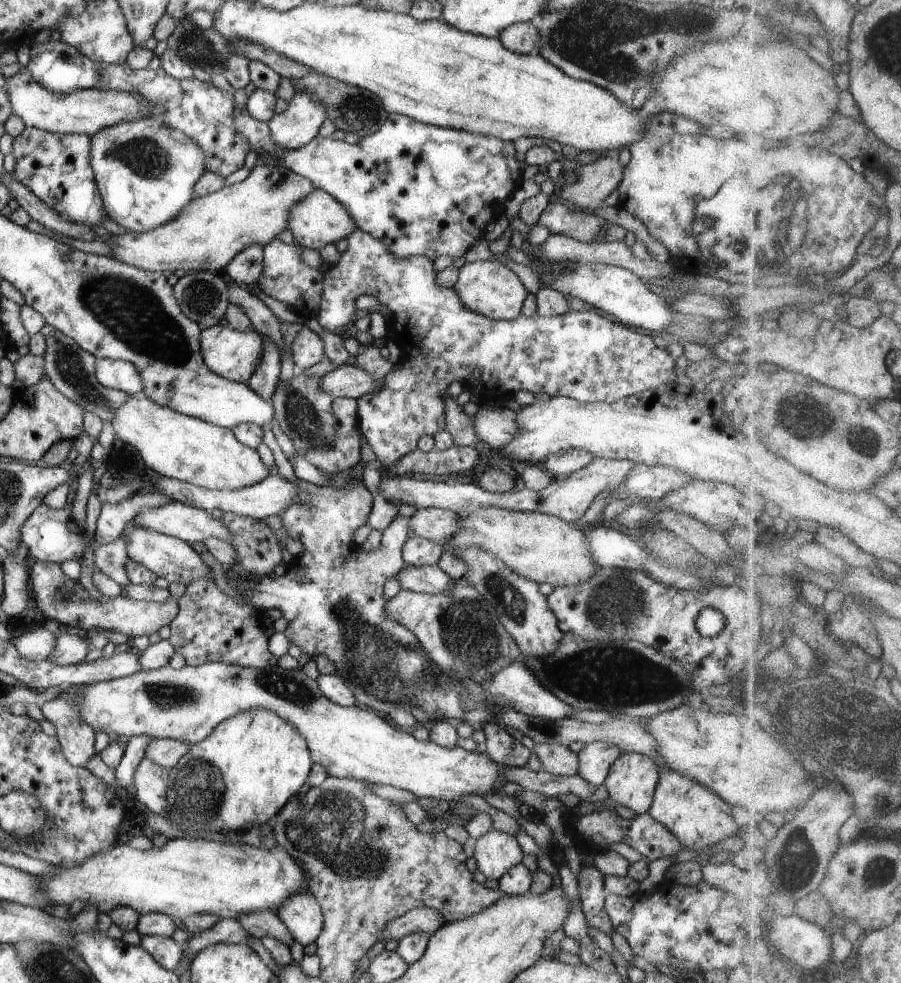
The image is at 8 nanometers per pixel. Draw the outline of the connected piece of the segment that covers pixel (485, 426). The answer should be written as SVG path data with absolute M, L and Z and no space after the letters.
M493 406L492 410L476 413L474 428L480 441L498 451L510 442L518 432L518 414L505 406Z

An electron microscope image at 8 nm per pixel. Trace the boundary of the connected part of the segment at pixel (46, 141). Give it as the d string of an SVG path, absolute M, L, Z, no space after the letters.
M26 127L23 132L13 138L13 156L16 165L13 176L30 189L38 200L42 200L48 208L56 210L64 220L74 224L85 224L91 226L104 226L104 220L108 218L102 198L98 193L94 172L90 164L92 137L88 135L58 134L43 131L37 128Z

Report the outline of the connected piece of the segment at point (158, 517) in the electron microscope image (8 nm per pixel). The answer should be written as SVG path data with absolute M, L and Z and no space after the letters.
M168 502L160 508L145 508L133 518L133 522L141 527L173 536L191 545L194 542L204 542L208 538L216 538L232 545L232 532L221 519L213 518L208 511L188 506L181 502Z

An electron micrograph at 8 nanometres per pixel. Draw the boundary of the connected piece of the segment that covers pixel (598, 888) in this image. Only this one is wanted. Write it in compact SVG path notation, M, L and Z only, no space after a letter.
M582 865L577 877L580 906L582 906L582 912L584 912L586 924L610 936L614 932L614 928L610 917L604 910L604 902L609 894L604 888L602 878L604 878L604 875L595 865Z

